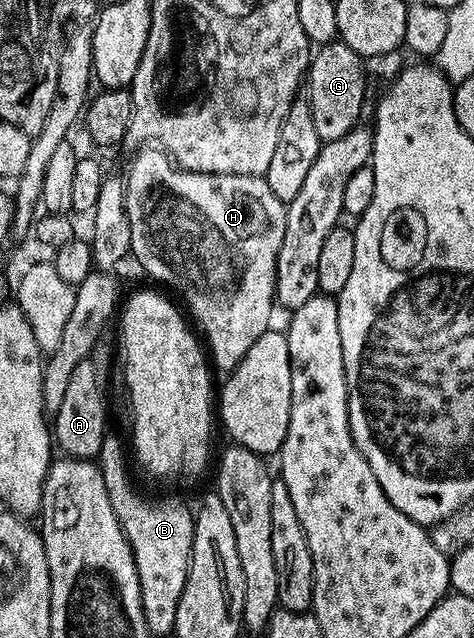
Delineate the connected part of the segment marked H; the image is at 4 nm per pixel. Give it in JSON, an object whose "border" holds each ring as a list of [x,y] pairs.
{"border":[[[158,146],[140,148],[143,149],[128,162],[123,180],[123,210],[129,214],[131,227],[130,255],[147,267],[153,279],[176,288],[187,299],[195,315],[194,323],[203,327],[202,335],[214,367],[219,367],[223,374],[230,373],[249,354],[249,346],[272,327],[271,311],[277,308],[277,254],[287,229],[286,201],[273,194],[262,176],[191,172],[180,168]]]}

